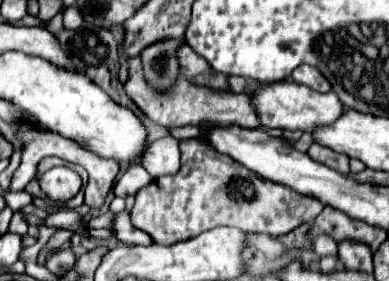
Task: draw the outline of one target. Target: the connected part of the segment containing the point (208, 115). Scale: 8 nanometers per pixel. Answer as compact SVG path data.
M126 57L128 63L128 81L126 81L126 93L134 99L134 103L158 125L164 127L248 127L248 129L260 129L260 117L256 115L256 107L252 103L252 95L248 93L234 93L234 91L212 91L212 87L196 87L194 83L188 83L186 79L178 79L176 87L168 93L160 95L148 83L144 81L140 57Z

